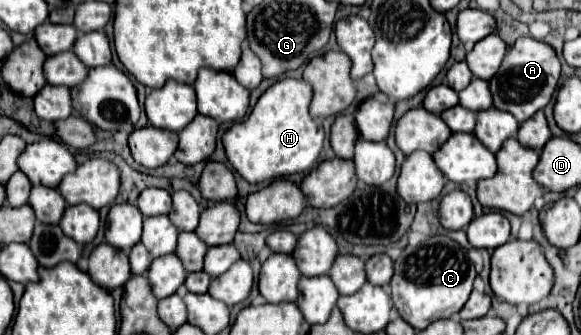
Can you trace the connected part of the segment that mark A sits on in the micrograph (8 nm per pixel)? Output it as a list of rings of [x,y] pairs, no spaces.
[[[518,38],[518,42],[508,48],[508,54],[504,56],[498,74],[490,80],[494,108],[514,114],[514,118],[518,118],[518,122],[522,124],[552,100],[552,94],[558,86],[558,78],[560,60],[554,48],[534,38]]]

